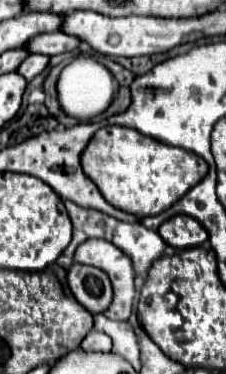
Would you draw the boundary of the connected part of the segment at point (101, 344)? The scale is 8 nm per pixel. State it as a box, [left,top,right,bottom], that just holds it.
[79,330,111,354]

